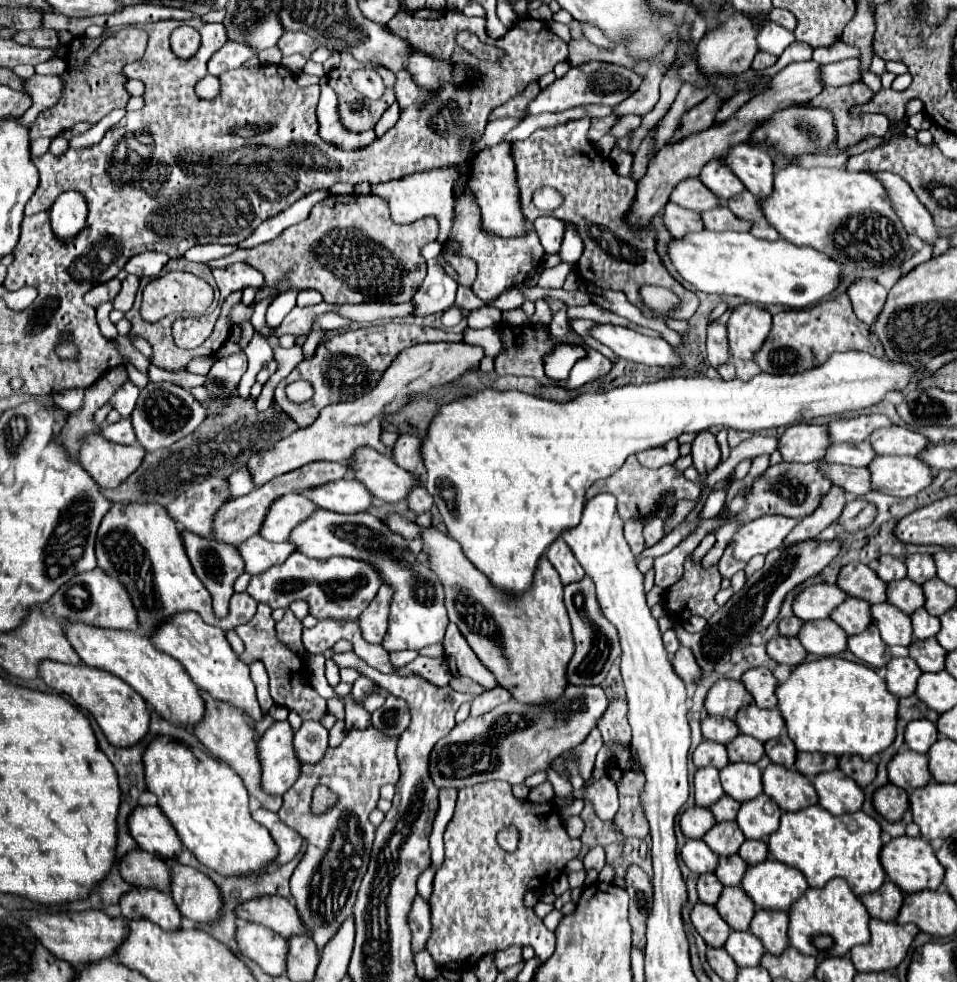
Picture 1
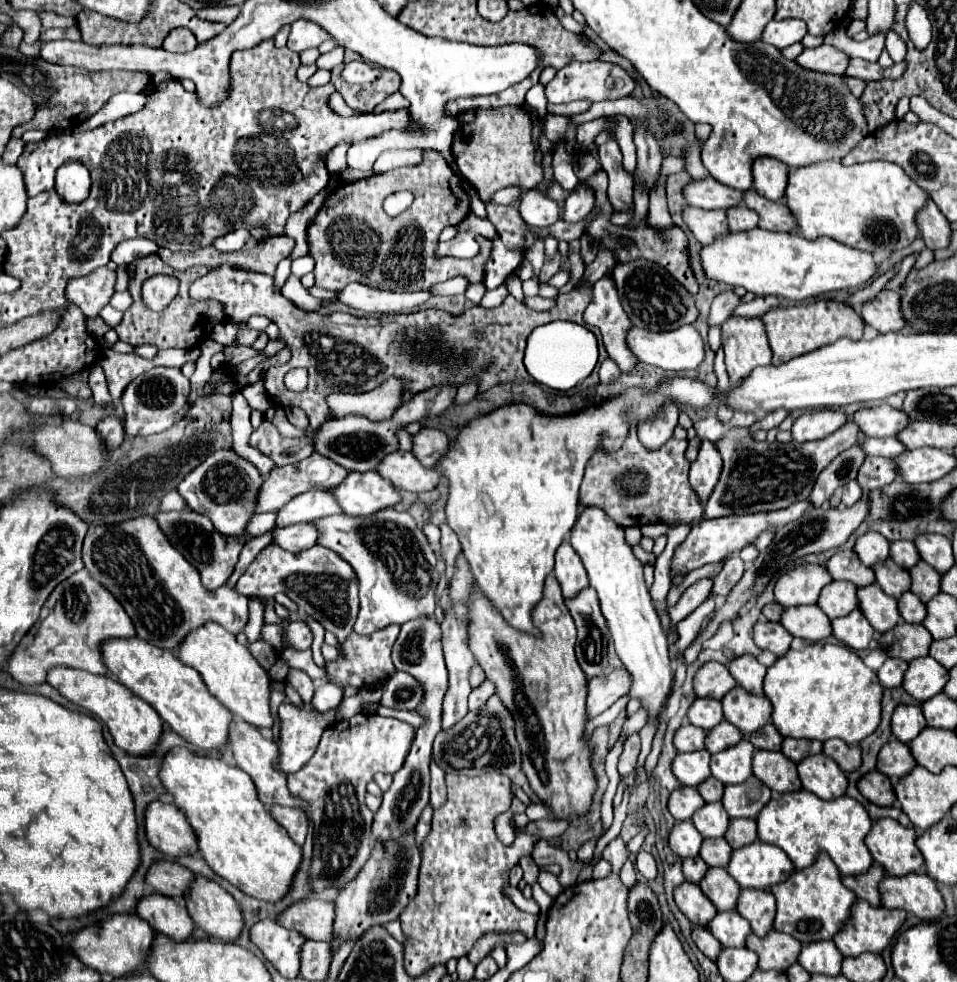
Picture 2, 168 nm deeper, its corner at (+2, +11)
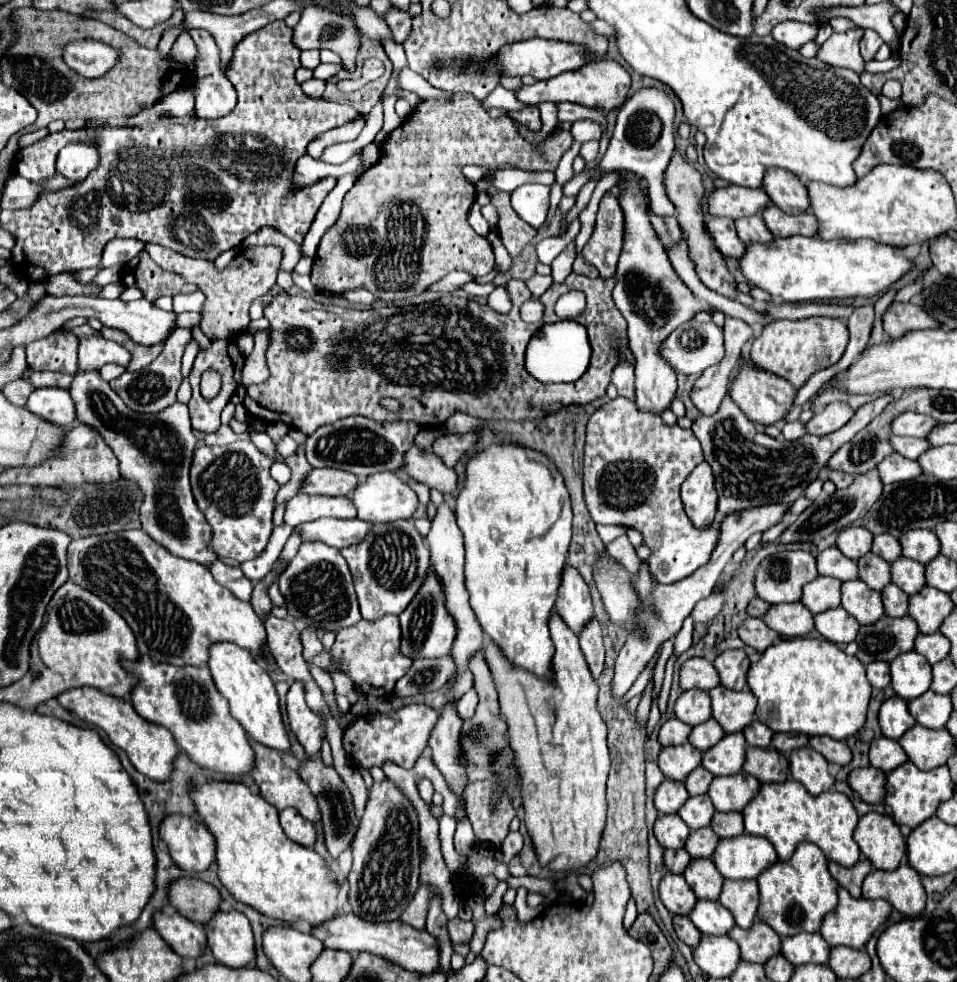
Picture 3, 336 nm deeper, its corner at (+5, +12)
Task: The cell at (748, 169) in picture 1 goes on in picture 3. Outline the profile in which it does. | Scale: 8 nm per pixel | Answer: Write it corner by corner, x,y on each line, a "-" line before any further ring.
768,169
764,177
764,191
788,215
802,215
810,209
806,183
786,169

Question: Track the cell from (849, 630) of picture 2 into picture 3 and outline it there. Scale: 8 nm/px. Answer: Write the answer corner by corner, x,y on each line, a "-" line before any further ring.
842,607
814,615
814,627
832,643
852,643
858,633
858,621

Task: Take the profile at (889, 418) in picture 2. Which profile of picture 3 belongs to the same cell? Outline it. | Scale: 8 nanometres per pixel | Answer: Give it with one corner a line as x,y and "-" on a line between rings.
904,413
892,423
894,435
908,435
908,437
928,437
928,433
940,425
934,417
928,415
916,415
916,413

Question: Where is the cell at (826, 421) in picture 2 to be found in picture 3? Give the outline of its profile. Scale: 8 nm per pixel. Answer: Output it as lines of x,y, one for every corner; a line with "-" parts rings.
836,401
836,403
830,403
824,411
816,413
806,423
806,427
808,427
808,433
812,435
828,435
844,427
852,417
854,417
854,409
848,403

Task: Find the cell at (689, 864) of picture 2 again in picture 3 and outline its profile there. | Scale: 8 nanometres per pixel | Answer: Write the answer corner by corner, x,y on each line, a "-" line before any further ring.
666,849
664,851
664,865
672,873
682,873
690,863
690,857
684,849

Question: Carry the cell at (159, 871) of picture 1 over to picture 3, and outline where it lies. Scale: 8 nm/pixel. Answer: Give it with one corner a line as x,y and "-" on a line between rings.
182,877
170,885
170,905
194,923
206,925
220,911
220,893
214,885

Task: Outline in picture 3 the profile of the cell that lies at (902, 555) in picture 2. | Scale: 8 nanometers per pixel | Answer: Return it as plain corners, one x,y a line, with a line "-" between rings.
874,535
872,539
872,553
880,555
886,561
894,561
894,557
900,555
900,543
896,537
888,537
888,535

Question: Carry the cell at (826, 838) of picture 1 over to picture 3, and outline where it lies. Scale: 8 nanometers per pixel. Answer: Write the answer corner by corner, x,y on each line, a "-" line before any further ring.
786,779
782,783
764,783
760,785
756,797
744,807
742,815
746,831
750,835
766,837
774,845
778,859
792,857
796,845
802,841
818,845
830,861
840,865
854,865
860,859
860,849
852,839
852,833
858,825
858,813
852,801
834,789
820,795
810,795
794,779

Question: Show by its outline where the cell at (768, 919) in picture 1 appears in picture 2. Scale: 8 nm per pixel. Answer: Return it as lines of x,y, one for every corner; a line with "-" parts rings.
741,890
741,896
737,900
737,912
749,920
753,934
765,936
769,930
773,930
777,902
771,892
761,890

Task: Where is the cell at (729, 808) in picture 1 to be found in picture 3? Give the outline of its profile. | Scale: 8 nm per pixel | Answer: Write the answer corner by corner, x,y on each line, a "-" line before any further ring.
696,767
684,781
686,789
690,795
700,795
700,793
708,793
708,787
712,783
714,775
710,771
706,771
704,767

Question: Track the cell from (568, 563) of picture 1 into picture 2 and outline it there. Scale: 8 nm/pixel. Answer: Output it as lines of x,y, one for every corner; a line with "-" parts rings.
567,540
555,552
555,576
565,598
571,598
571,594
577,594
583,586
589,584
581,558

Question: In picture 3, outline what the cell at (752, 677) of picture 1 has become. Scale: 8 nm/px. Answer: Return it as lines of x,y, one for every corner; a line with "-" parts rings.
728,649
724,653
720,653
714,659
714,669
720,675
720,685
734,689
734,691
742,691
744,689
744,671
748,671
750,659
744,653
744,649

